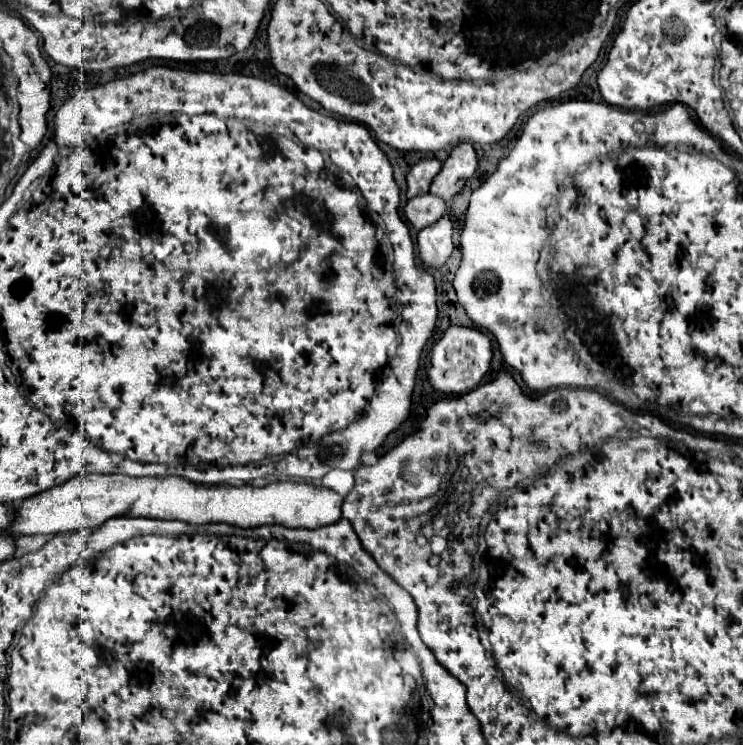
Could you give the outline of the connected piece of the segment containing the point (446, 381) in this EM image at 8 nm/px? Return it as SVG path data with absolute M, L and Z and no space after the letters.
M452 325L444 331L442 339L434 343L432 347L432 359L430 359L430 369L428 369L428 379L436 391L442 391L446 395L458 395L464 391L472 391L478 387L482 377L488 373L490 363L492 363L492 339L478 331L476 327L462 327L462 325Z

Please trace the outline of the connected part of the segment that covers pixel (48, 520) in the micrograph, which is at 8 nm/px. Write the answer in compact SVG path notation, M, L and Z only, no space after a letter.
M88 473L68 479L66 483L52 487L16 509L16 519L10 525L12 535L36 535L36 533L70 533L78 529L96 529L110 517L154 517L154 519L178 519L192 525L202 523L228 523L236 527L260 527L260 525L284 525L316 529L336 523L342 513L342 495L336 491L296 481L278 481L264 487L252 485L198 485L188 479L168 477L128 477L128 475L102 475Z

